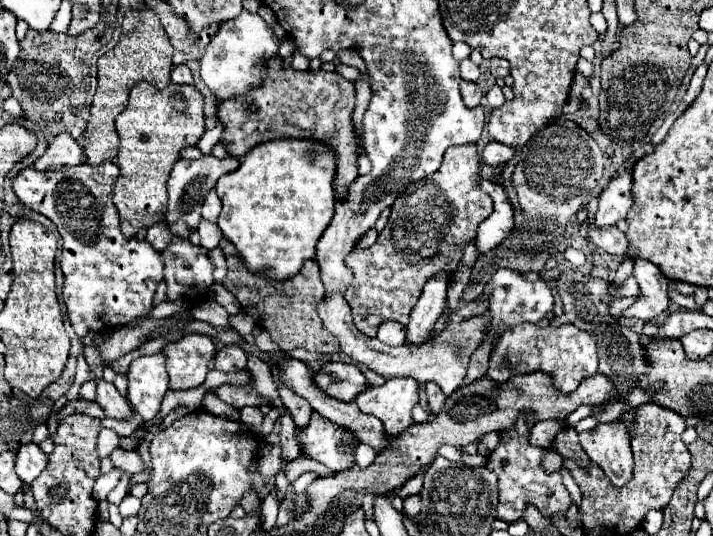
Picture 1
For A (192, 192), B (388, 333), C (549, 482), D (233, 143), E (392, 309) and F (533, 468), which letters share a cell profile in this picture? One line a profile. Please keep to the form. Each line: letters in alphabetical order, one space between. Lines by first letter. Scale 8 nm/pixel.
A
B
C F
D
E

